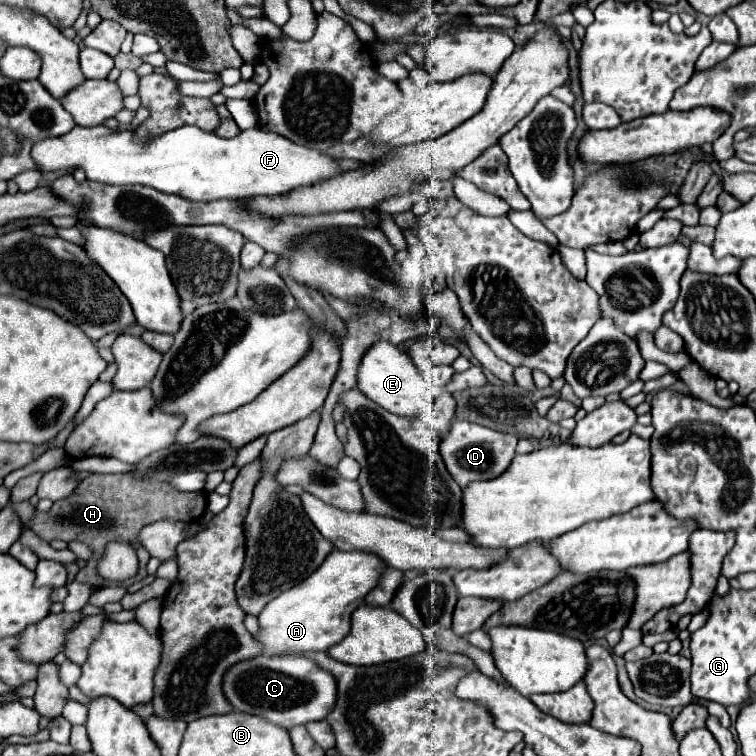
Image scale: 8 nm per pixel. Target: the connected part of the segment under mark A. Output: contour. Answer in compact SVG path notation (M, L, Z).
M333 550L313 576L307 576L301 584L281 592L259 614L261 632L257 640L265 646L265 654L325 652L329 646L339 644L349 634L353 610L363 604L365 596L373 590L373 584L377 584L381 568L387 566L381 564L377 556L369 556L369 552Z

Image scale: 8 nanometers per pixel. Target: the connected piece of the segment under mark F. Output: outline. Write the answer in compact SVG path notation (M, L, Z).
M75 126L65 136L41 140L33 146L31 154L43 172L83 168L89 180L105 184L145 184L187 200L287 194L303 186L331 180L343 172L337 160L325 156L325 152L293 144L291 140L285 140L285 136L261 128L245 130L229 140L219 138L213 132L203 132L197 126L181 126L157 136L157 140L151 140L149 144L135 144L131 138L133 132L127 130Z

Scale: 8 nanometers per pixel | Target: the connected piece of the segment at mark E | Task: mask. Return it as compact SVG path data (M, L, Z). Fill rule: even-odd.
M389 342L373 344L363 356L359 364L359 390L387 412L405 418L415 418L423 410L433 408L433 398L427 390L427 382L423 380L423 376L415 368L411 358Z

